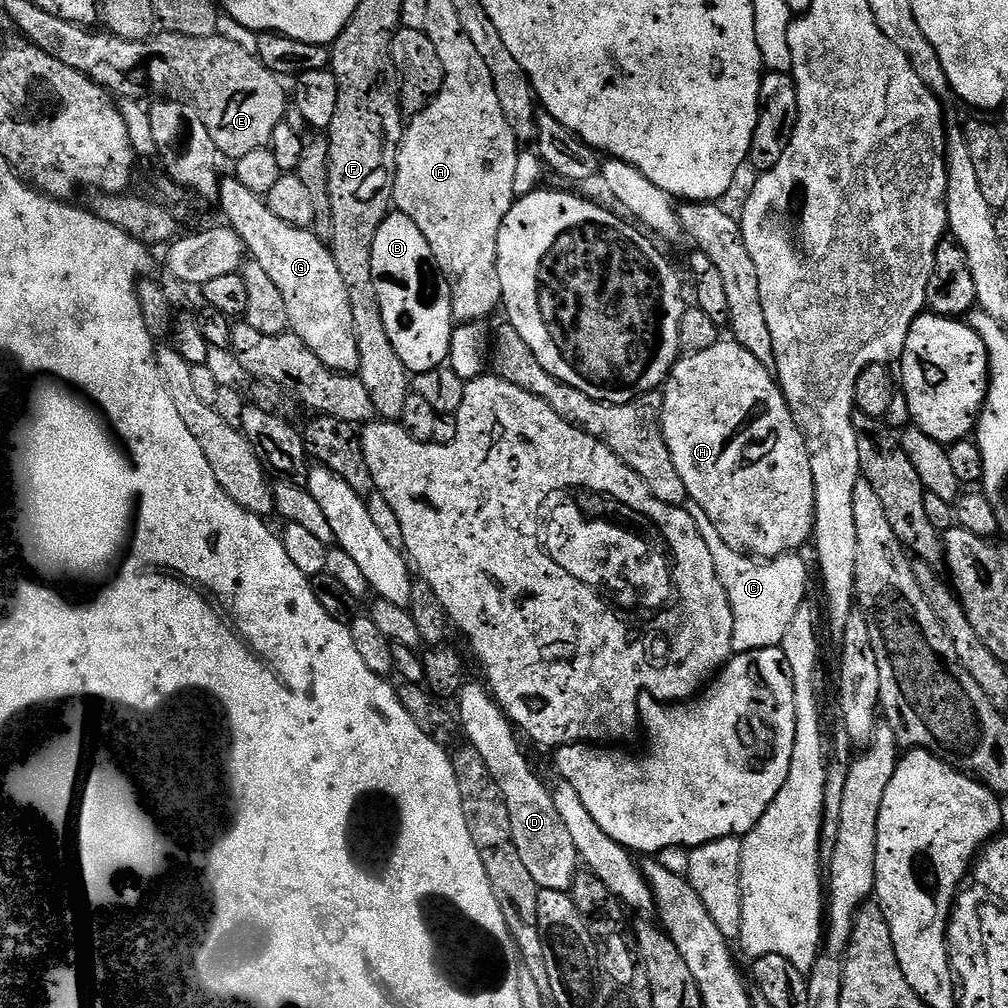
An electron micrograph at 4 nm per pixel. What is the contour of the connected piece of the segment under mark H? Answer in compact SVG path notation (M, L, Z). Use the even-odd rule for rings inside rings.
M721 338L717 344L710 346L710 350L681 355L673 364L667 380L664 381L662 391L664 401L660 411L660 425L666 438L666 446L674 458L674 466L678 469L678 478L682 478L682 486L686 486L689 501L702 506L706 518L710 518L714 530L718 530L722 542L730 546L730 550L753 558L771 558L799 553L801 551L799 548L811 541L812 527L816 521L814 470L810 470L810 454L806 450L804 435L800 433L800 427L796 424L796 419L792 417L784 391L780 389L774 373L766 370L766 366L762 366L762 362L758 362L758 358L750 354L750 350L746 350L735 340Z

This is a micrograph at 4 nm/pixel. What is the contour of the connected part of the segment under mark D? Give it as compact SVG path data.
M471 682L461 685L454 703L458 722L472 744L472 750L483 760L485 771L499 788L501 805L507 821L510 822L511 841L519 862L537 889L550 889L560 893L569 891L580 862L576 847L566 831L557 807L554 806L551 791L538 780L522 756L514 738L515 731L511 721L483 685L478 686Z

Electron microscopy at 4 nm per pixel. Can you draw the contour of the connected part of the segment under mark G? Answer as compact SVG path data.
M224 178L220 182L220 194L218 205L224 211L227 227L240 235L247 255L256 260L266 274L270 274L274 286L282 294L282 302L286 302L286 314L288 315L288 327L295 332L298 338L332 372L346 372L349 374L359 373L360 359L358 358L358 342L354 334L354 314L350 314L350 297L346 294L346 286L342 283L342 278L338 274L338 266L334 266L332 249L315 231L307 228L295 228L282 218L277 218L268 208L267 203L261 197L256 196L242 182L235 178Z

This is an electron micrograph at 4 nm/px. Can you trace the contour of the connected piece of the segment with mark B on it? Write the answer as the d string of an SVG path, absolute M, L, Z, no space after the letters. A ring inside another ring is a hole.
M389 211L382 226L378 226L378 234L374 234L374 294L382 310L382 322L386 322L386 334L390 334L398 358L412 374L441 367L452 345L452 295L432 263L430 242L426 242L422 230L406 214Z

